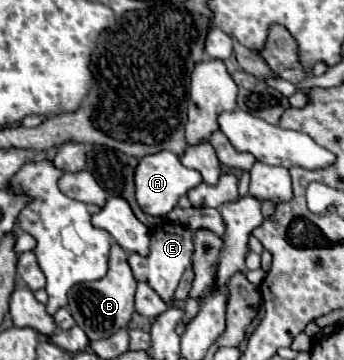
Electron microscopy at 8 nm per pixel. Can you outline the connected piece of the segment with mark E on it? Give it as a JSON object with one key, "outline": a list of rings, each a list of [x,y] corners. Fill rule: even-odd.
{"outline":[[[165,224],[163,228],[155,230],[151,234],[151,254],[141,258],[139,254],[129,254],[129,266],[133,270],[133,276],[137,282],[147,282],[163,302],[171,300],[175,294],[175,288],[183,276],[183,272],[193,262],[193,230],[181,226],[181,224]]]}

